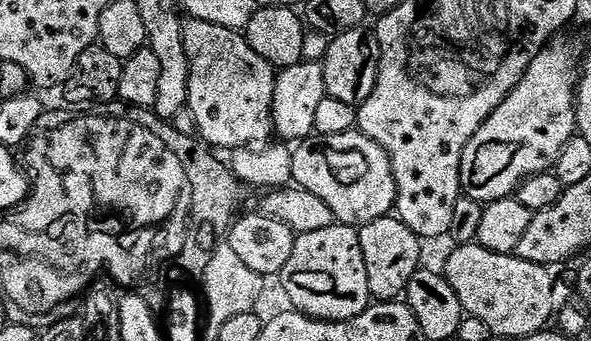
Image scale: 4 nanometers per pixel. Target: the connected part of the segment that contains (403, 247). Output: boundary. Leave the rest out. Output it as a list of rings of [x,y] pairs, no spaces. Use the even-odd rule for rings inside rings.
[[[389,214],[359,229],[362,258],[366,258],[368,295],[376,302],[396,302],[408,291],[410,278],[422,267],[420,247],[422,241],[395,215]]]

